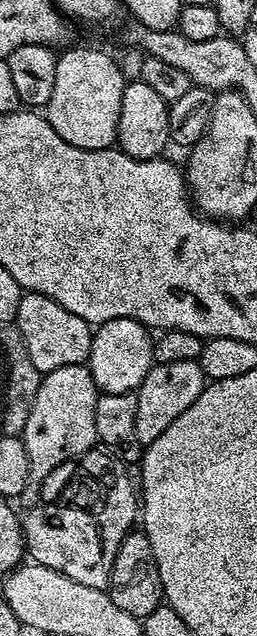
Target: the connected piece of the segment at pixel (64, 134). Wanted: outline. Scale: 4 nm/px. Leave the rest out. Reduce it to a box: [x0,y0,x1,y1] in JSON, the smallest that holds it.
[46,46,126,152]

